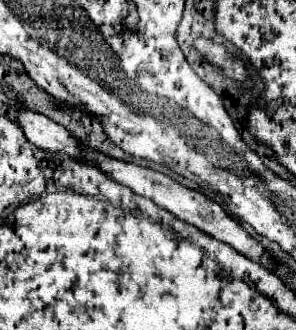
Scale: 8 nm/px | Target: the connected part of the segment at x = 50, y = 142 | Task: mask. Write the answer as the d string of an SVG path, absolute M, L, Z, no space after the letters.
M18 107L18 125L22 127L26 139L40 149L60 151L70 155L72 159L80 157L76 139L58 123L48 119L42 113L30 111L26 107Z

